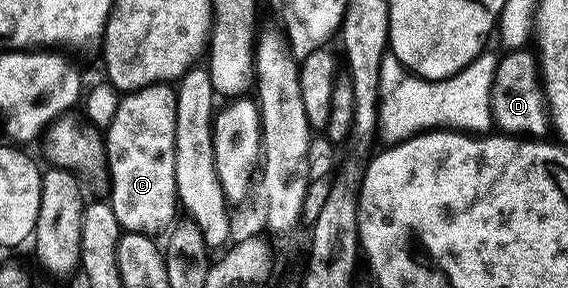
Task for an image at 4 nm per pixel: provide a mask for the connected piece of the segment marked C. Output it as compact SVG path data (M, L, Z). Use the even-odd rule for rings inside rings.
M156 84L154 86L142 86L139 90L132 90L124 93L119 100L119 107L113 116L111 123L105 128L105 149L107 152L107 168L109 171L109 187L111 186L111 195L109 201L113 212L117 216L120 227L124 231L133 234L158 235L158 230L166 231L172 225L176 217L177 195L175 193L175 90L167 84Z

